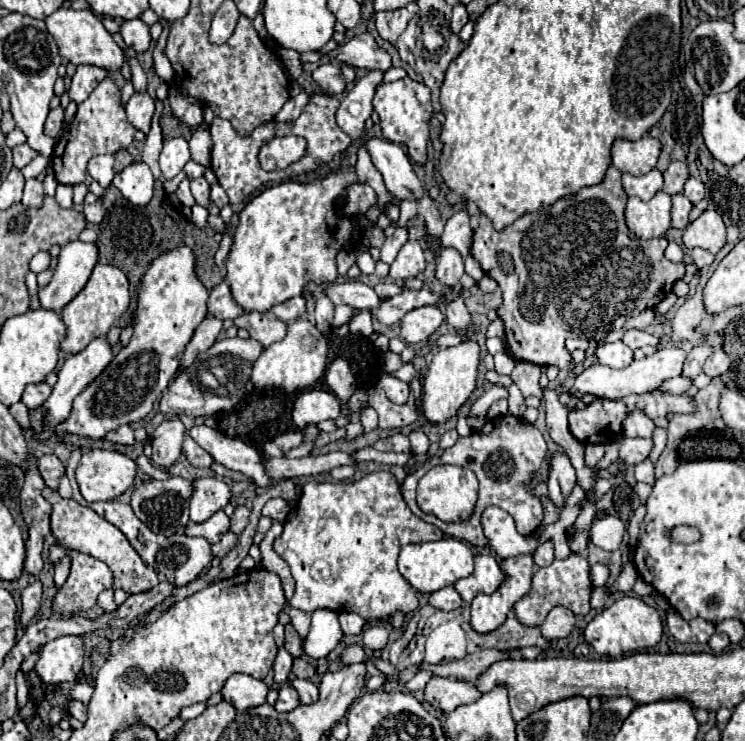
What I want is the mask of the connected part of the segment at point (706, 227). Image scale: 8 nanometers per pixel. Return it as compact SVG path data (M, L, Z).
M704 211L696 221L684 229L684 247L694 247L718 253L726 245L726 225L716 211Z

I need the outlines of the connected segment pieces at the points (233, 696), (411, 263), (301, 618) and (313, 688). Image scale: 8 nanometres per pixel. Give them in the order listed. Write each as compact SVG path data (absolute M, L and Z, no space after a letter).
M232 675L232 679L228 679L228 683L224 685L222 695L224 695L224 701L244 711L250 707L264 705L268 687L264 685L264 681L254 679L250 675Z
M408 241L400 249L400 253L394 259L394 263L390 265L390 277L394 281L402 283L402 281L412 279L418 273L422 273L424 265L426 265L426 261L424 261L424 251L422 251L420 243L418 241Z
M286 605L284 609L286 609L286 613L292 617L292 625L294 625L294 629L298 631L298 635L300 635L300 637L306 637L306 635L308 635L308 629L310 629L310 617L312 617L312 613L296 611L296 609L292 609L290 605Z
M292 679L290 685L298 691L302 705L310 705L310 703L314 703L314 701L318 699L318 693L320 693L320 691L318 691L318 685L314 685L312 681L306 681L306 679Z

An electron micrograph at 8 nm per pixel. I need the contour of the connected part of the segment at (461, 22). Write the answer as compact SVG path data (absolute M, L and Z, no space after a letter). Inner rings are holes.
M460 3L460 5L456 5L456 7L454 7L450 27L452 27L452 31L460 33L460 29L462 29L466 23L468 23L468 11L466 11L466 5L462 5L462 3Z

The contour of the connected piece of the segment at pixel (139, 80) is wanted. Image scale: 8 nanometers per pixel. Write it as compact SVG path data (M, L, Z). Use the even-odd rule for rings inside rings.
M128 49L128 55L130 55L130 67L132 67L132 83L134 83L134 89L138 93L146 93L148 91L148 79L146 79L146 73L142 71L142 67L138 65L136 61L136 53L132 49Z

